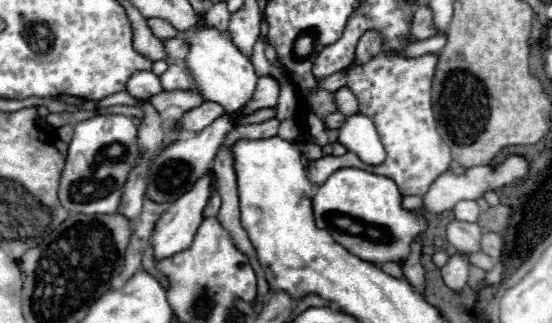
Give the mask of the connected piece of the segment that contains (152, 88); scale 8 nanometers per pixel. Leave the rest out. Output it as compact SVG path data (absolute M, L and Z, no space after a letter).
M140 70L140 72L134 72L130 76L130 80L126 82L126 92L134 98L146 100L146 98L162 92L162 86L160 86L158 76L152 70Z

